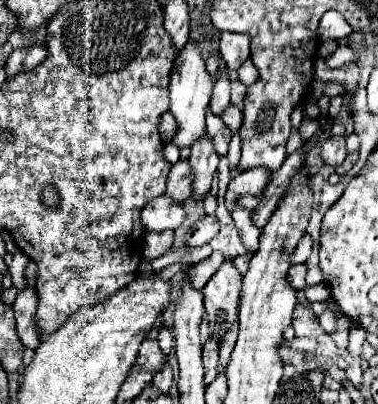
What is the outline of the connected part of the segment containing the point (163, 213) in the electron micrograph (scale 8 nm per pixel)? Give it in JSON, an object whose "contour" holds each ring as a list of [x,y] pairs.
{"contour":[[[159,196],[149,200],[141,210],[141,224],[145,232],[163,232],[163,230],[175,230],[185,218],[183,204],[169,202],[169,198]]]}

